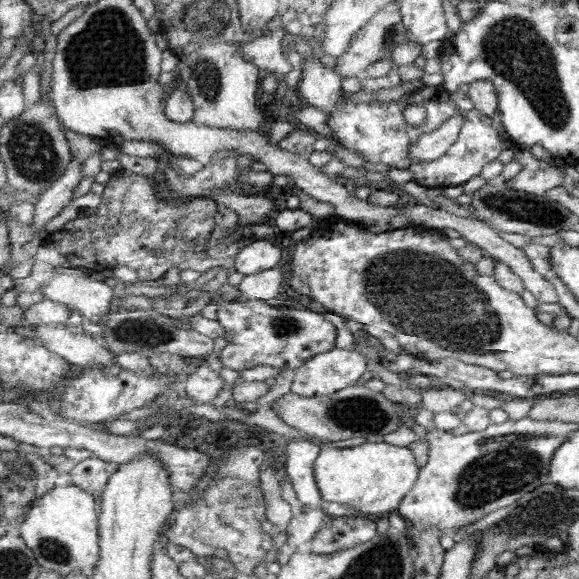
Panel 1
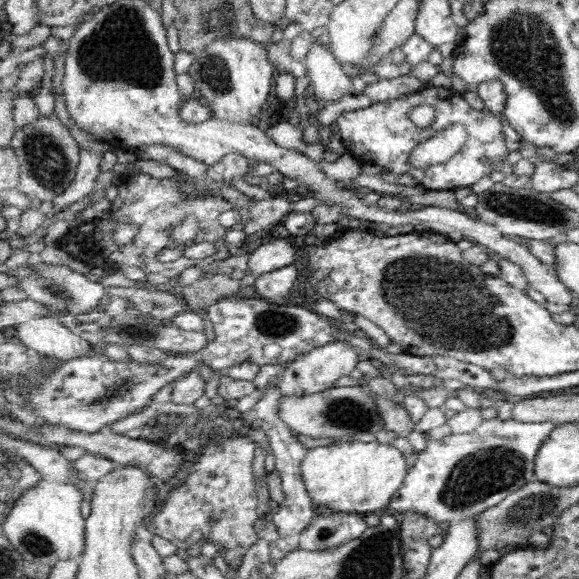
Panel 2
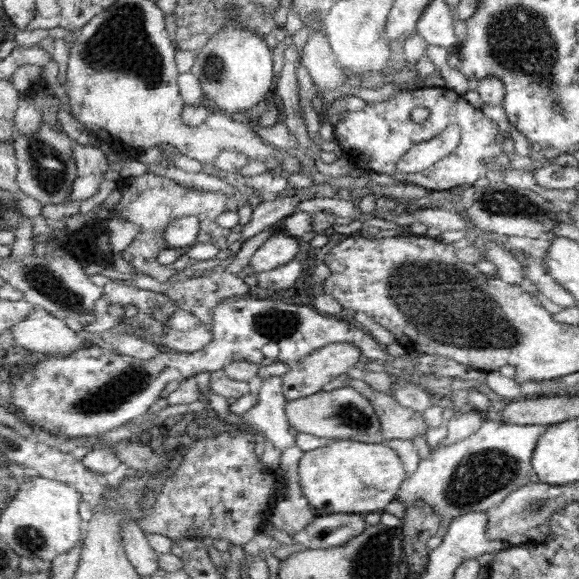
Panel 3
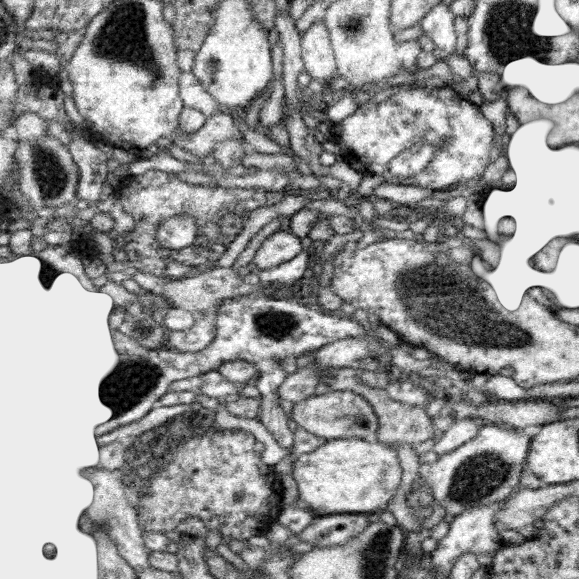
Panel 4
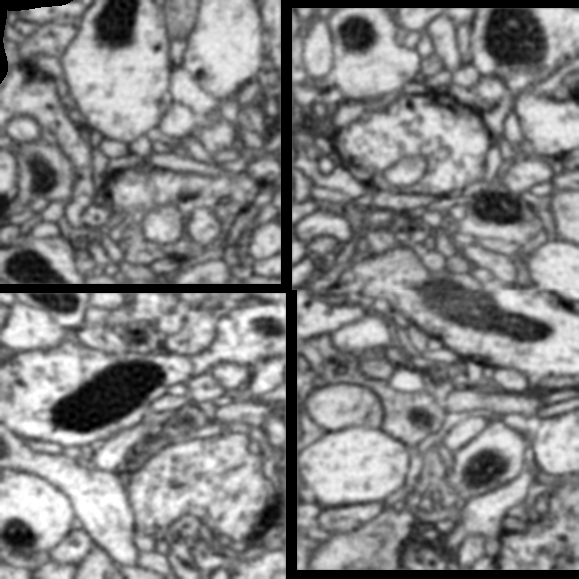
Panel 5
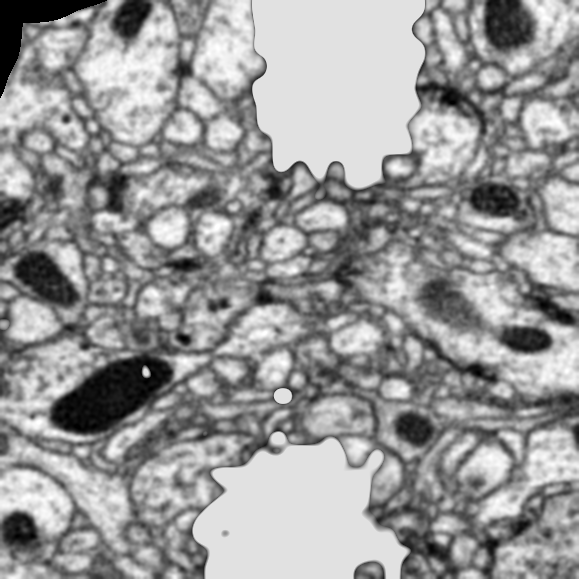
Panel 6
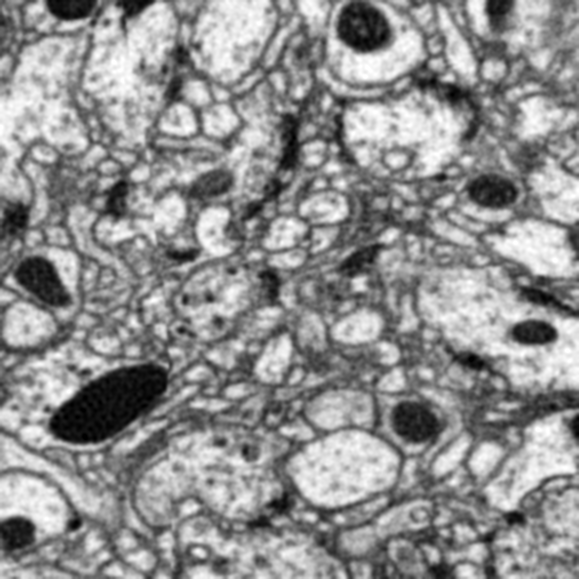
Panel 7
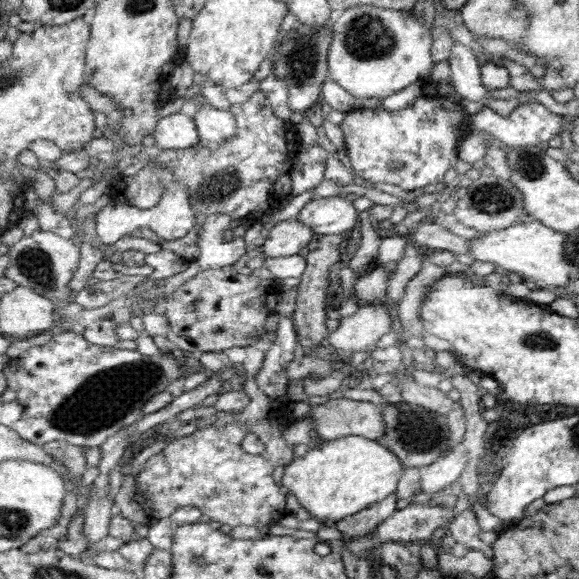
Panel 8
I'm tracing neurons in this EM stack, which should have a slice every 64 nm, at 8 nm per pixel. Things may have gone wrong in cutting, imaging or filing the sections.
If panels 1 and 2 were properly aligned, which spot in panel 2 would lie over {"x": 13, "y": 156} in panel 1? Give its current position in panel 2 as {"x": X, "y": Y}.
{"x": 24, "y": 158}

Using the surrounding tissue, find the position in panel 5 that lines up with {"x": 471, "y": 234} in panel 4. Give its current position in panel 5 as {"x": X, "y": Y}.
{"x": 473, "y": 242}

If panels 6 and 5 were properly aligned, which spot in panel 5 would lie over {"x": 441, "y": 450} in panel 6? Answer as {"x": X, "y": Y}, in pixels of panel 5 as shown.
{"x": 448, "y": 440}

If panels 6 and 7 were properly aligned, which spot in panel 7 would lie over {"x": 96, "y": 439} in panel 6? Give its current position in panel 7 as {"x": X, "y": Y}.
{"x": 97, "y": 447}

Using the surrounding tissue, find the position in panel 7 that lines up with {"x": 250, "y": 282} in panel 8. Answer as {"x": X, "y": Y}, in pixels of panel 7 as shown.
{"x": 249, "y": 274}

